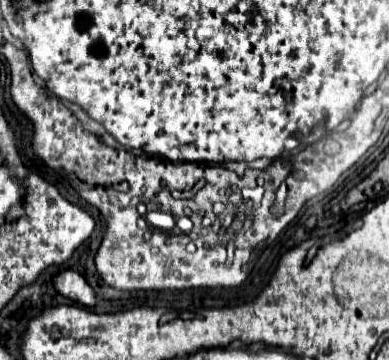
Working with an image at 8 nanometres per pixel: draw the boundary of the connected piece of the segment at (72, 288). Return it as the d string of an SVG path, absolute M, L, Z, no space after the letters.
M71 269L61 271L55 277L55 287L63 297L69 297L83 307L95 307L95 303L97 303L95 291L89 287L89 283L77 271L71 271Z

